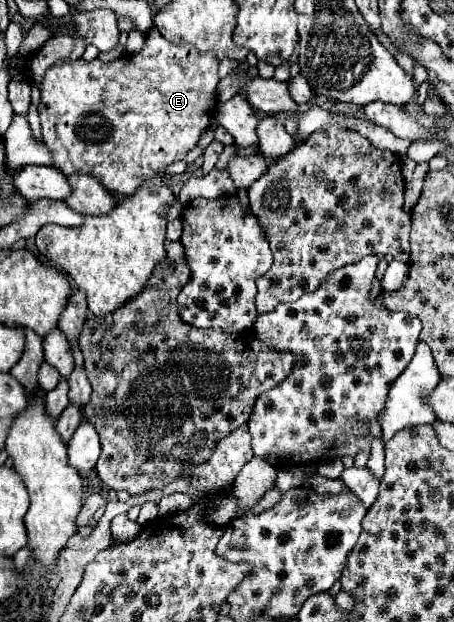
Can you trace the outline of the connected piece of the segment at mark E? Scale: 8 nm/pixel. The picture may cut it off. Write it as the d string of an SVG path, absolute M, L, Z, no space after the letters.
M152 27L146 33L146 43L144 49L136 55L122 55L120 59L112 61L112 63L102 63L100 59L94 61L72 61L72 63L60 63L54 65L52 69L46 71L42 87L40 87L40 105L38 105L38 113L40 113L40 123L42 123L42 137L46 147L52 153L52 165L58 167L64 175L72 175L72 173L84 173L90 177L96 177L108 191L120 193L124 197L132 195L144 181L152 179L158 171L162 171L164 167L172 165L174 161L180 161L186 157L186 153L196 147L202 131L208 127L208 123L212 121L214 113L216 113L216 85L218 85L218 59L212 53L198 53L198 49L194 49L192 45L176 45L168 39L164 39L160 35L160 31L156 27Z

